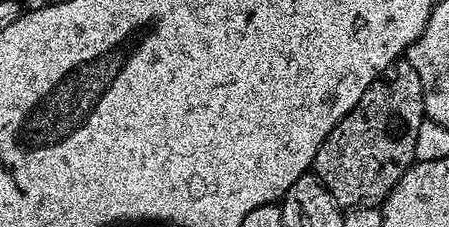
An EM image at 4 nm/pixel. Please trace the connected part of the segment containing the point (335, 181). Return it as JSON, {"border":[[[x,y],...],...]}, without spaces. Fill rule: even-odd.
{"border":[[[406,60],[395,62],[374,80],[374,84],[370,84],[370,88],[366,88],[366,92],[362,92],[362,100],[358,100],[358,104],[354,104],[352,111],[332,129],[326,140],[322,140],[322,148],[318,148],[316,159],[312,161],[314,175],[341,208],[379,207],[394,184],[416,161],[414,143],[418,140],[418,128],[422,128],[425,120],[424,89],[422,80],[418,80],[418,72],[414,72]]]}

